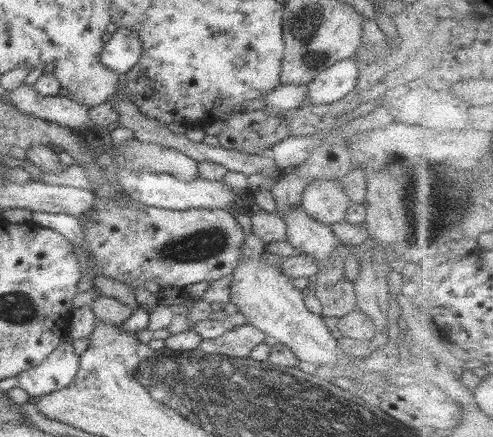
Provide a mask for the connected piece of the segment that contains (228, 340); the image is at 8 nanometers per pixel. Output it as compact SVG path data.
M246 322L226 331L215 339L202 339L198 348L208 354L216 352L232 358L248 357L254 346L264 343L266 335L252 324Z

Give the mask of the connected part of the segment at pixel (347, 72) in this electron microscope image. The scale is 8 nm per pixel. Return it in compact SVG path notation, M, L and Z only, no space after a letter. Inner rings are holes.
M354 59L336 62L307 83L310 103L325 106L342 100L355 89L357 80L358 66Z

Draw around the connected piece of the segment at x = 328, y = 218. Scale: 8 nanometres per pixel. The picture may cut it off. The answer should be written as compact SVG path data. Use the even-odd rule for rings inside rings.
M340 179L314 180L304 189L299 206L318 222L332 225L345 219L351 201Z

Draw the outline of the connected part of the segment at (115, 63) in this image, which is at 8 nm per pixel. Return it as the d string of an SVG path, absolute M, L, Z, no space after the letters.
M117 28L101 53L101 62L110 70L125 75L140 61L142 42L137 32L128 28Z

